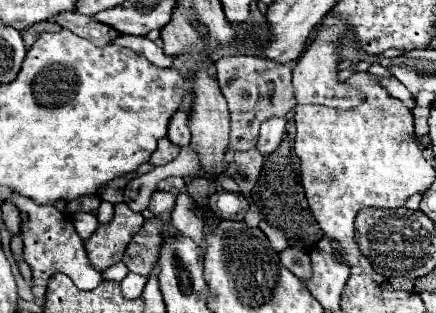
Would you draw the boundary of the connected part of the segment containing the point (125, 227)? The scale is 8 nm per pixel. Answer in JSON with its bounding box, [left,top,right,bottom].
[84,202,144,272]

